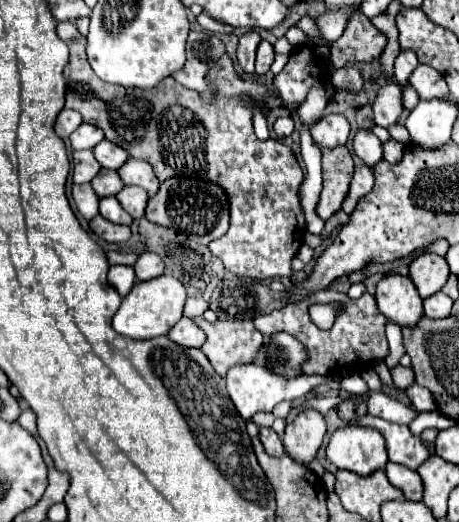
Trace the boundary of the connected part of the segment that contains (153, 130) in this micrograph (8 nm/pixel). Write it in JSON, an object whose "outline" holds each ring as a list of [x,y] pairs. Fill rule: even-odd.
{"outline":[[[75,21],[59,23],[57,33],[71,51],[69,65],[65,67],[65,81],[67,81],[65,107],[79,111],[85,123],[101,127],[105,131],[105,139],[125,147],[125,151],[131,157],[151,163],[159,181],[165,181],[169,177],[197,177],[197,179],[215,183],[225,191],[229,201],[231,227],[221,239],[215,239],[209,243],[209,251],[223,261],[227,271],[249,279],[269,279],[269,277],[291,275],[291,259],[297,255],[305,239],[305,217],[299,205],[299,185],[303,181],[303,169],[299,167],[293,151],[283,143],[277,143],[273,139],[269,141],[257,139],[253,131],[251,105],[245,105],[241,101],[241,95],[247,95],[251,103],[257,105],[267,115],[271,109],[277,107],[275,95],[263,83],[255,79],[243,79],[235,71],[229,55],[223,55],[215,63],[213,71],[209,71],[209,79],[213,79],[213,85],[217,87],[217,103],[209,107],[201,103],[195,91],[179,85],[173,77],[153,87],[153,91],[141,91],[133,87],[129,89],[113,87],[111,83],[97,79],[97,75],[89,67],[89,61],[85,55],[85,37],[77,31]]]}

